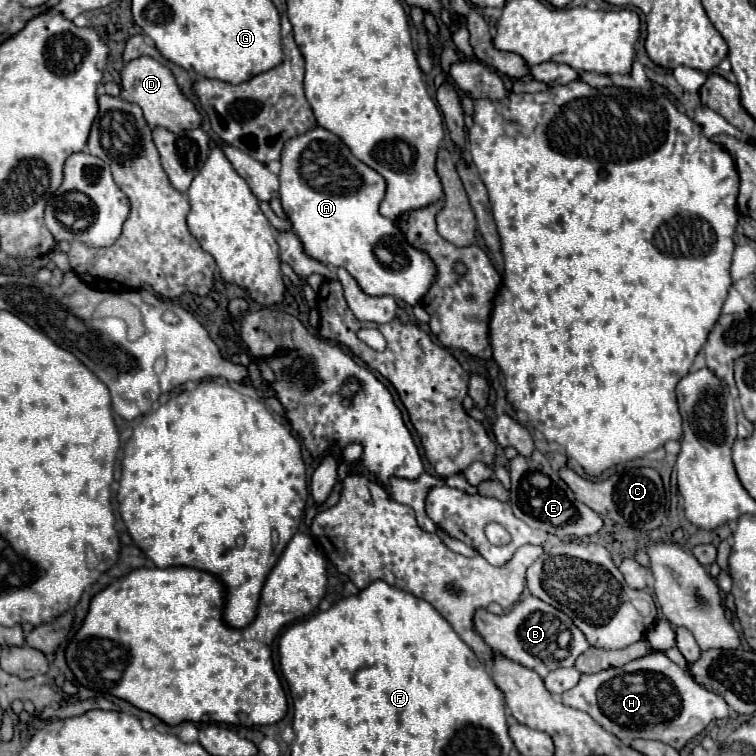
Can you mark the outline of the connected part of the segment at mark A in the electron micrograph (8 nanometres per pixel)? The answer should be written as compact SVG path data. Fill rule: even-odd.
M320 126L288 140L288 144L284 144L280 162L282 208L288 214L288 220L292 222L296 234L300 236L304 250L322 264L346 268L356 278L360 288L370 296L388 294L400 298L410 306L418 304L436 280L436 264L426 252L408 244L396 222L380 216L378 208L386 194L386 180L376 170L360 162L336 134Z

